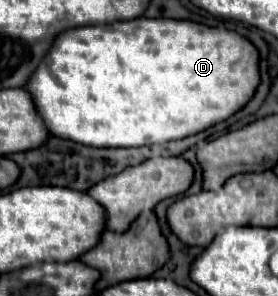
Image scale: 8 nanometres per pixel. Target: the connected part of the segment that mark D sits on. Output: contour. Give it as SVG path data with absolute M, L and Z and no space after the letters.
M138 18L138 20L126 20L126 22L112 22L112 24L100 24L100 26L82 26L62 32L56 38L54 48L48 52L48 58L44 58L44 66L36 72L36 78L32 78L32 86L26 86L28 92L34 98L36 110L40 112L42 120L46 122L48 130L58 138L70 138L74 142L86 144L86 146L98 146L98 148L132 148L132 146L152 146L152 144L164 144L170 140L180 140L198 132L204 132L206 128L228 120L232 114L242 110L254 96L256 88L260 84L260 56L254 44L240 36L234 30L226 28L210 28L192 20L170 20L170 18Z

